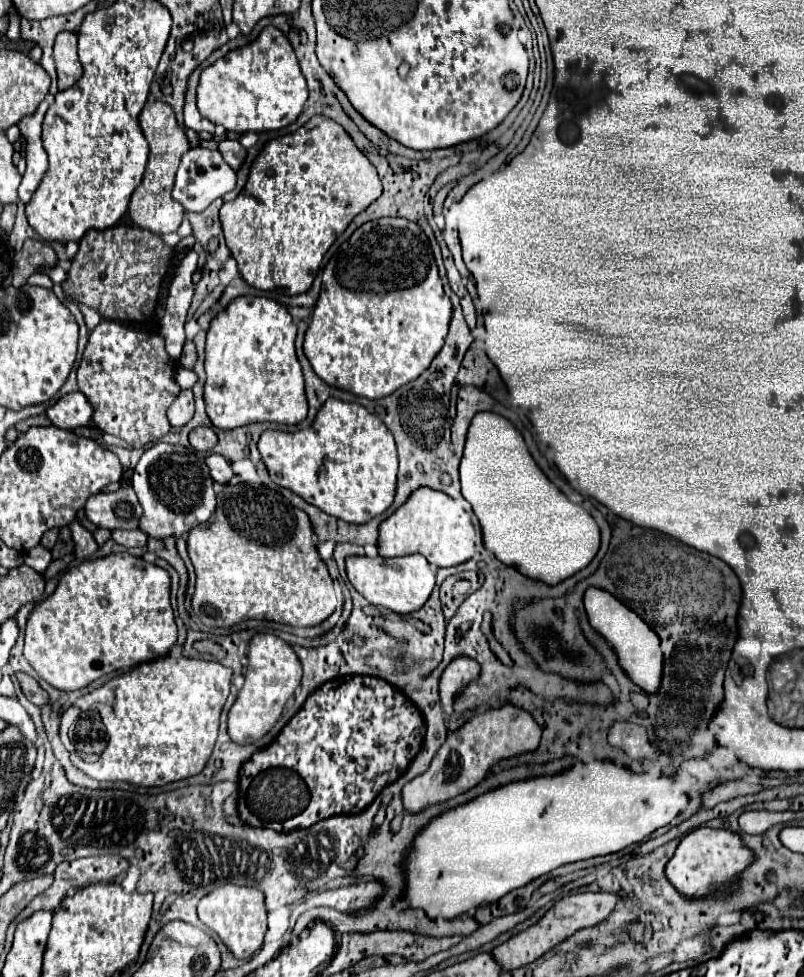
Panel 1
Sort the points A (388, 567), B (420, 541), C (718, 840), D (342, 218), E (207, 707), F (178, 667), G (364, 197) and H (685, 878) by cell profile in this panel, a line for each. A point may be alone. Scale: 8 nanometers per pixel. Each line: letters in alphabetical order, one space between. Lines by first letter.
A
B
C H
D G
E F

